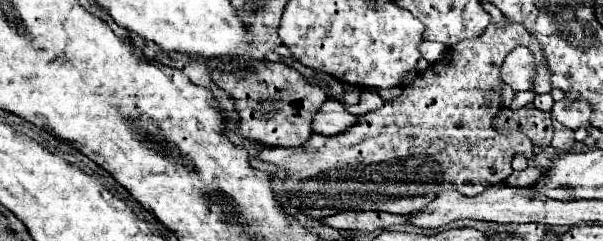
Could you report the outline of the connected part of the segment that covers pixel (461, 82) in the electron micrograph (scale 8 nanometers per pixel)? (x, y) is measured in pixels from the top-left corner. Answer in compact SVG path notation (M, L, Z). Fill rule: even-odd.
M494 21L478 37L460 41L458 45L448 47L440 63L430 65L424 75L416 75L412 85L402 85L402 95L398 99L386 101L380 109L358 117L358 123L346 133L324 137L314 133L310 141L298 149L294 147L270 147L260 153L268 163L286 167L290 183L286 185L288 193L320 193L320 195L418 195L418 187L424 183L502 183L512 173L512 157L522 153L526 159L534 155L530 139L520 131L510 131L502 135L494 129L494 119L502 109L502 77L500 67L504 57L518 45L530 47L538 55L538 63L544 61L542 47L536 37L526 31L520 23L506 21L506 25L496 25ZM306 181L318 181L322 185L302 185Z

